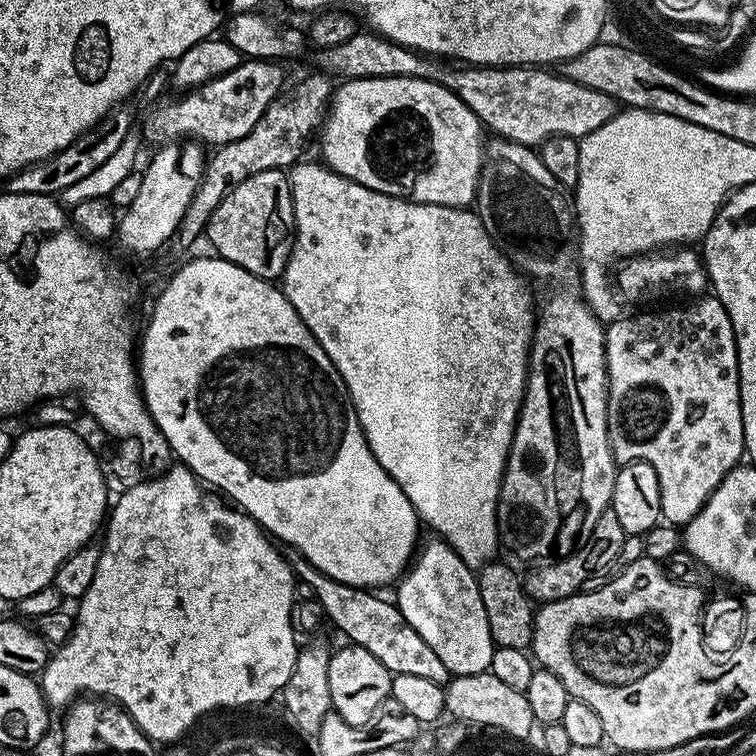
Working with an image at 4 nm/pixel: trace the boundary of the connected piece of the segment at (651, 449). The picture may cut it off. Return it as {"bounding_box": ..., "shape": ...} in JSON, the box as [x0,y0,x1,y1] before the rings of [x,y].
{"bounding_box":[604,294,745,526],"shape":[[[704,294],[699,298],[692,298],[689,300],[692,300],[689,304],[680,304],[677,308],[664,308],[661,312],[640,312],[637,316],[627,316],[627,314],[621,315],[619,318],[611,321],[604,330],[604,357],[606,358],[606,370],[608,371],[608,441],[612,447],[612,457],[614,457],[617,462],[641,460],[650,466],[654,466],[654,470],[658,474],[658,486],[660,487],[660,493],[662,494],[660,515],[669,525],[675,526],[688,524],[694,517],[696,517],[698,510],[702,510],[702,506],[708,501],[710,494],[714,494],[714,490],[720,485],[724,475],[726,475],[731,468],[735,468],[737,464],[741,463],[742,457],[745,455],[744,427],[742,426],[742,410],[740,409],[740,375],[738,374],[738,354],[736,353],[736,339],[734,338],[732,323],[726,314],[726,310],[722,306],[722,302],[717,300],[715,295]]]}

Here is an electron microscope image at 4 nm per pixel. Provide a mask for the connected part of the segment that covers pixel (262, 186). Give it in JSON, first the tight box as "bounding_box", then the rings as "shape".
{"bounding_box":[206,168,296,281],"shape":[[[271,168],[234,184],[208,219],[206,240],[212,243],[211,251],[221,260],[234,262],[234,266],[242,266],[242,270],[263,280],[279,281],[284,275],[296,241],[296,219],[289,173]]]}

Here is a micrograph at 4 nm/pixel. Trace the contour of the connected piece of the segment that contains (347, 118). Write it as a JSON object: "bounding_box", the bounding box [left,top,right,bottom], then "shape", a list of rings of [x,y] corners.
{"bounding_box":[318,77,486,210],"shape":[[[362,77],[360,79],[345,79],[341,84],[341,88],[339,85],[333,91],[322,127],[318,132],[321,156],[319,159],[327,167],[370,190],[378,190],[387,196],[397,196],[399,200],[413,200],[415,204],[437,204],[438,206],[464,210],[475,201],[476,187],[480,181],[480,168],[484,164],[486,132],[482,127],[481,120],[475,116],[462,98],[456,96],[446,86],[439,85],[438,82],[424,81],[422,78],[416,77]]]}

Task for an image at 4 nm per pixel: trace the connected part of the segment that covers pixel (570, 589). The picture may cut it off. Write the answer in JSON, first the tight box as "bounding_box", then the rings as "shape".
{"bounding_box":[523,510,626,602],"shape":[[[611,510],[602,513],[587,531],[588,537],[585,538],[584,545],[577,552],[572,552],[565,560],[556,560],[553,564],[541,563],[536,566],[541,566],[541,568],[536,568],[529,576],[523,577],[524,588],[533,601],[547,602],[574,596],[587,585],[584,583],[595,572],[602,571],[607,564],[612,564],[618,560],[626,539],[626,534],[618,522],[618,514],[614,514]]]}

